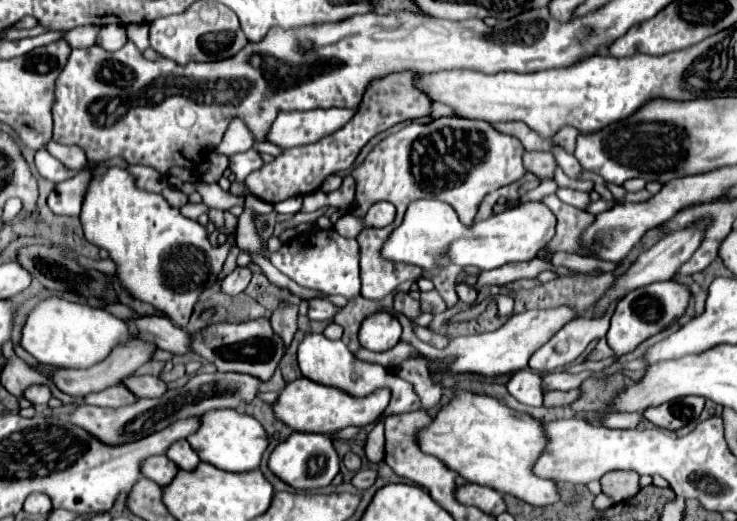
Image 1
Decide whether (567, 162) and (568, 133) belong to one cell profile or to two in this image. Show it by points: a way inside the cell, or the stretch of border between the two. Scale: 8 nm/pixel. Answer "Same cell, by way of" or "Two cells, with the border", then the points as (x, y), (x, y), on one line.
Two cells, with the border (553, 142), (562, 145), (565, 148), (565, 151), (568, 151), (569, 153), (574, 153)

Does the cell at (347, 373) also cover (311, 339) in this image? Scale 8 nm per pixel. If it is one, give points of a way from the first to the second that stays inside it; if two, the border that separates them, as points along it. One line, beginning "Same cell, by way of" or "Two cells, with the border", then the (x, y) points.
Same cell, by way of (329, 354)

